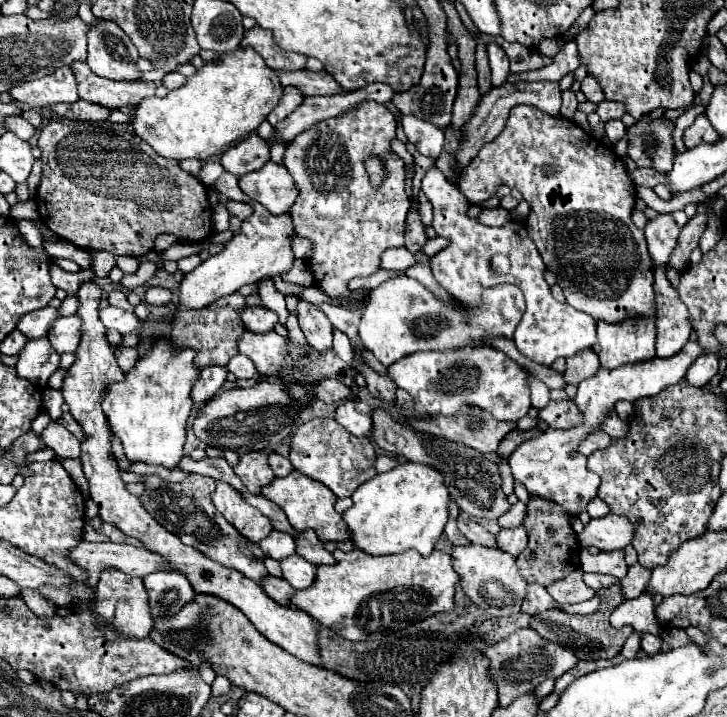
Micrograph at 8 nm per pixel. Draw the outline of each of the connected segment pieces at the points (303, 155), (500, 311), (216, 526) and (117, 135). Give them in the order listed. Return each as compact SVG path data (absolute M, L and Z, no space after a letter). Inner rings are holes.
M362 103L362 107L356 107L348 115L340 115L316 123L314 127L310 127L310 131L304 131L292 143L288 143L284 153L284 165L294 177L296 187L300 191L296 203L290 209L290 217L296 235L308 237L312 241L314 249L312 249L312 257L308 259L308 265L312 269L316 287L324 295L338 299L340 305L346 309L356 309L360 303L364 303L364 297L350 299L352 291L348 289L348 281L354 277L370 277L380 269L382 253L386 249L404 247L406 213L410 209L410 197L406 195L404 161L390 153L390 141L394 135L396 135L396 119L386 109L386 105ZM370 157L378 157L386 167L388 175L380 187L372 187L370 175L364 167L366 159Z
M410 277L388 279L376 289L372 289L366 297L364 313L360 319L360 341L366 349L374 353L374 357L390 367L394 361L412 355L416 351L446 351L450 347L462 345L482 345L486 335L504 335L512 337L514 329L524 315L524 295L512 285L496 285L482 293L482 307L466 309L470 321L466 323L456 307L436 299L424 285Z
M156 475L146 477L144 481L146 491L140 497L142 505L146 507L146 511L150 511L150 515L162 523L162 527L166 527L168 531L172 531L174 535L178 535L182 539L182 543L196 547L198 551L202 551L204 555L208 555L210 559L222 563L224 567L236 569L242 575L246 575L248 579L256 581L262 585L262 581L268 577L266 565L264 565L264 553L260 549L260 545L252 543L250 539L242 537L234 525L230 525L224 517L216 515L216 507L212 503L212 493L214 493L214 479L212 477L204 477L204 475L188 475L182 483L180 483L180 493L184 493L188 499L192 499L196 505L176 505L176 495L172 495L172 485L168 487L168 483Z
M50 121L40 131L38 147L42 149L44 163L44 175L36 197L40 221L60 239L80 249L142 257L152 251L154 239L160 233L174 235L188 243L200 243L214 233L212 207L202 181L186 173L178 161L154 155L148 143L142 143L132 131L106 129L92 123Z

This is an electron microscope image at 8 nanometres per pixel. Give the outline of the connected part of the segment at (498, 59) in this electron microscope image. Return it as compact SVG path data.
M490 43L486 47L488 51L488 59L490 59L490 69L492 69L492 85L498 87L498 85L504 85L506 81L506 75L508 75L508 57L504 53L504 49L496 43Z

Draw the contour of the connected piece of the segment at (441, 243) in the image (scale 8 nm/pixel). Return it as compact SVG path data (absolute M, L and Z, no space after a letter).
M436 237L436 239L428 239L426 241L426 245L422 247L422 251L428 255L428 257L432 257L432 255L436 255L442 247L446 247L446 239L444 237Z

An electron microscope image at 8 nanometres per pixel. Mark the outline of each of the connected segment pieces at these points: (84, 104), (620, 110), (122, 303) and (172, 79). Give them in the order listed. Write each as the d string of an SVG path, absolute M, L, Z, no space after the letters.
M78 99L76 103L54 103L48 105L48 109L70 121L106 121L110 115L108 107L98 107L96 103L82 99Z
M602 101L598 107L596 107L596 113L600 115L600 119L606 123L610 119L620 119L624 115L624 107L622 103L614 103L614 101Z
M110 291L110 293L108 293L108 305L116 305L116 307L120 307L120 309L134 311L134 307L128 303L124 291Z
M172 71L172 73L168 73L168 75L162 79L162 83L164 83L168 89L178 89L178 87L182 87L182 85L186 83L186 77L184 77L182 73L178 73L178 71Z

